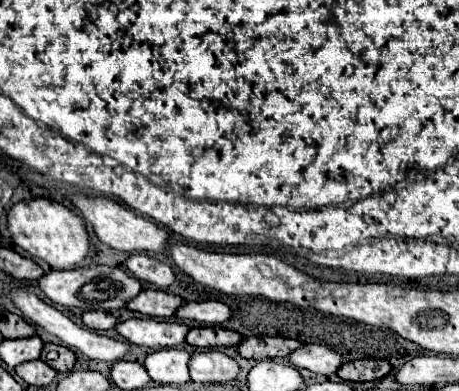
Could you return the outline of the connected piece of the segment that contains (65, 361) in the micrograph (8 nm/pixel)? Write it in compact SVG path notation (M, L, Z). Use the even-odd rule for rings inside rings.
M45 343L43 353L41 353L41 359L43 359L43 361L45 361L45 355L47 355L49 351L57 351L57 353L59 353L59 357L57 357L55 361L47 361L57 373L69 373L69 371L73 369L73 365L75 365L75 353L73 353L71 349L61 347L61 345L53 345L53 343Z

